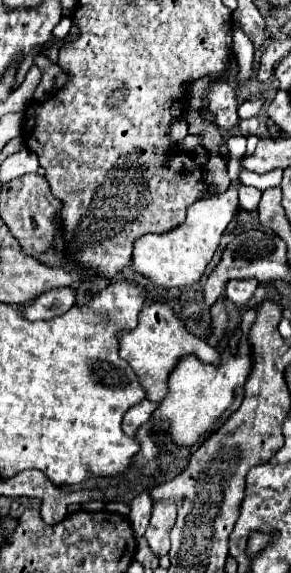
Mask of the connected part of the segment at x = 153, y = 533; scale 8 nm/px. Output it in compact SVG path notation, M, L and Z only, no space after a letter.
M167 501L153 503L153 513L151 513L149 527L145 531L145 539L157 557L169 553L169 531L175 525L175 515L177 509L173 503Z

